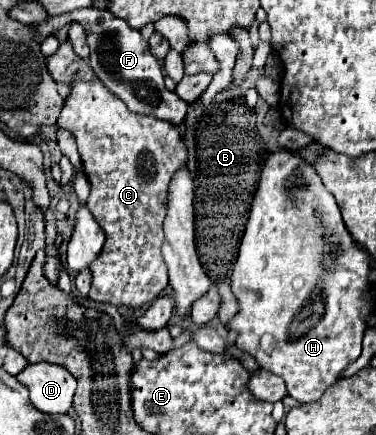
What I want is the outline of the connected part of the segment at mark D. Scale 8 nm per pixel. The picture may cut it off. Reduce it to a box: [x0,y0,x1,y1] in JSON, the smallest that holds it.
[19,363,77,413]

